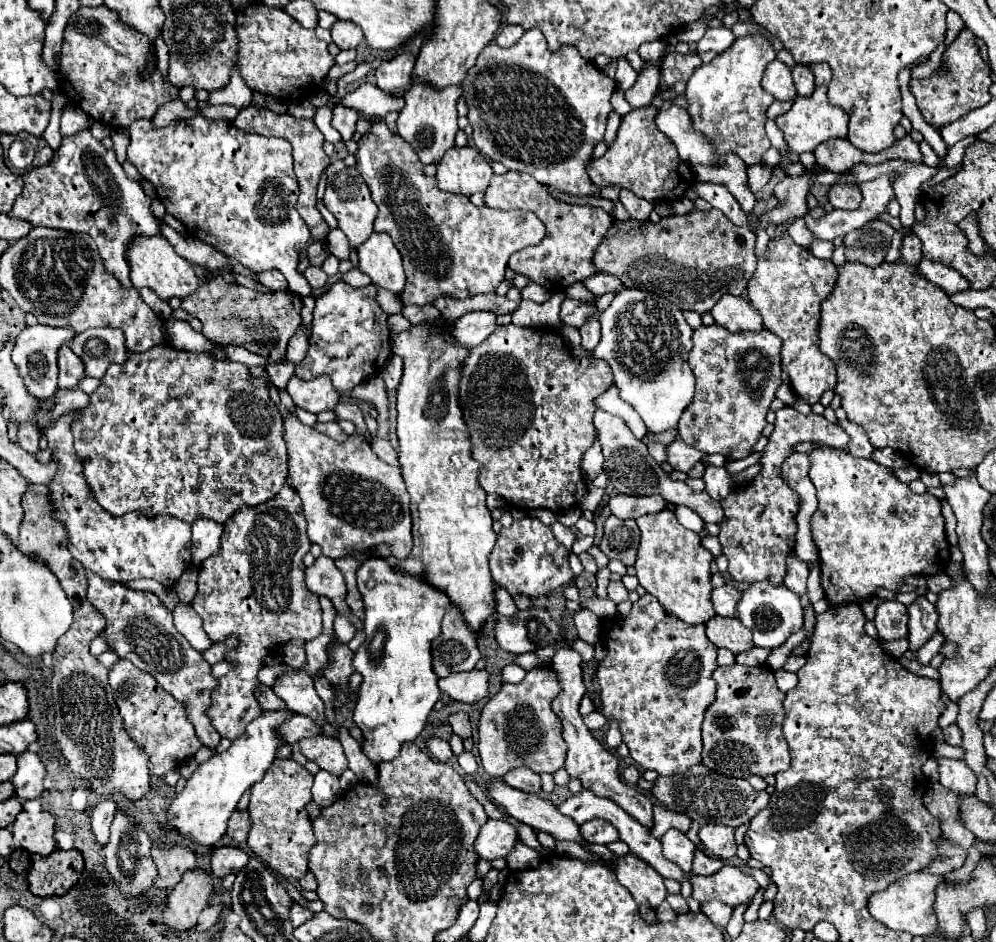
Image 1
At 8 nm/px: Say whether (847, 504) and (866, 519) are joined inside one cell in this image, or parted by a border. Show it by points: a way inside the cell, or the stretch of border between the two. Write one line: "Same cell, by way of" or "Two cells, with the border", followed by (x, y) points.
Same cell, by way of (858, 511)

